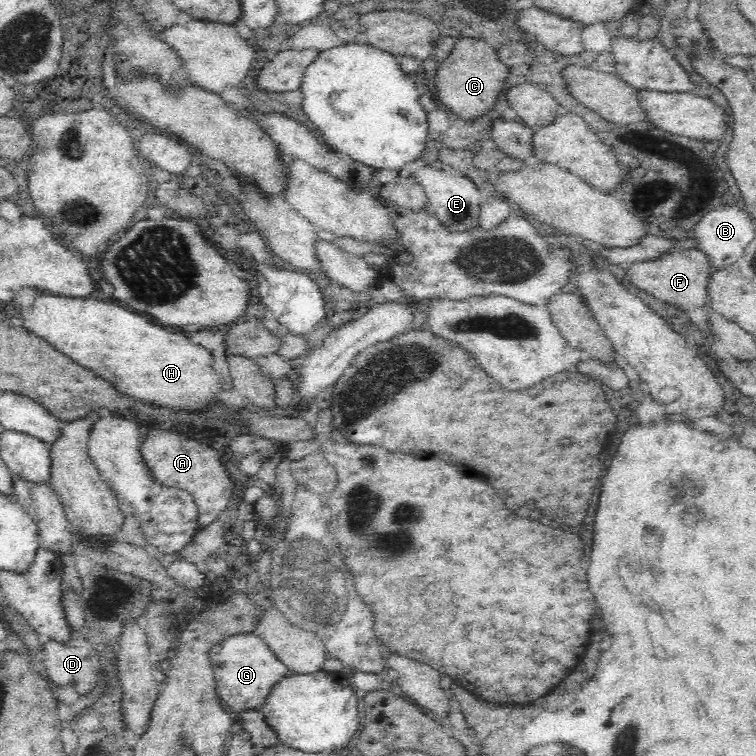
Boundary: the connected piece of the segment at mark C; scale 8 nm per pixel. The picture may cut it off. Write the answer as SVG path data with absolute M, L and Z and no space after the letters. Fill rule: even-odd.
M462 37L457 39L450 56L447 56L438 68L435 82L438 100L447 106L448 112L464 120L474 120L476 116L488 112L494 104L498 94L505 90L502 88L508 67L497 59L496 51L484 39Z

